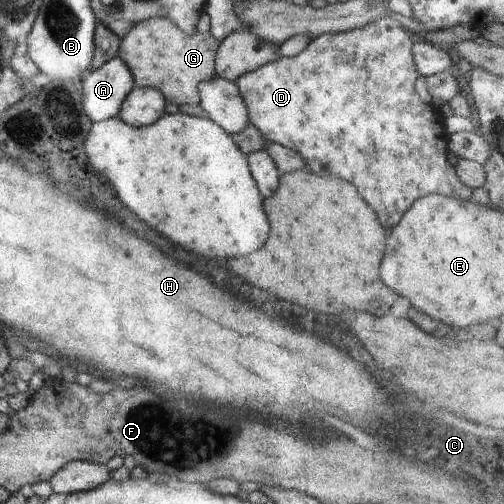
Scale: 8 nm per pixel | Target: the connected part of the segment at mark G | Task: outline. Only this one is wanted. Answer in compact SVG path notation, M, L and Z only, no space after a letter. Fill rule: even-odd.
M152 17L135 24L122 38L119 57L132 73L136 87L158 88L166 102L200 105L199 84L216 76L219 41L212 33L186 34L169 18Z

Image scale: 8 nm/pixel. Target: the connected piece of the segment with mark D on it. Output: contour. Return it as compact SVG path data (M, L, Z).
M391 17L377 18L375 22L367 24L365 27L357 28L351 31L343 33L324 33L316 38L313 38L308 46L304 48L298 55L292 57L278 57L272 62L268 62L264 66L257 68L256 70L244 73L241 77L235 80L238 85L241 97L247 108L247 115L249 116L249 122L252 123L262 134L268 143L278 143L282 146L286 146L294 152L298 152L303 158L308 170L314 172L314 174L324 174L324 172L330 172L334 176L340 176L348 182L352 182L360 196L372 206L372 210L378 214L378 220L380 224L390 230L394 228L400 218L404 216L404 212L414 204L414 200L418 198L424 198L428 194L446 194L446 196L452 198L462 198L462 200L469 201L471 197L472 189L468 188L458 178L455 167L448 162L448 139L449 134L446 132L444 126L444 117L439 110L435 108L433 104L426 104L422 102L422 98L416 94L414 90L414 80L419 77L418 69L413 61L413 43L410 36L406 33L406 30L401 26L396 19Z

